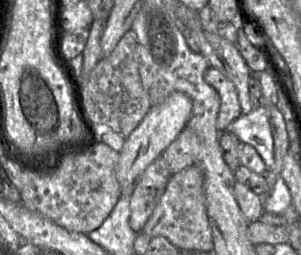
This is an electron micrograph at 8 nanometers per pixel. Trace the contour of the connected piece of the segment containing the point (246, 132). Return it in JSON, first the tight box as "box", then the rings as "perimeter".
{"box":[227,105,274,169],"perimeter":[[[255,105],[251,112],[242,113],[227,128],[241,143],[255,148],[265,162],[267,169],[273,166],[274,140],[269,122],[269,108]]]}

